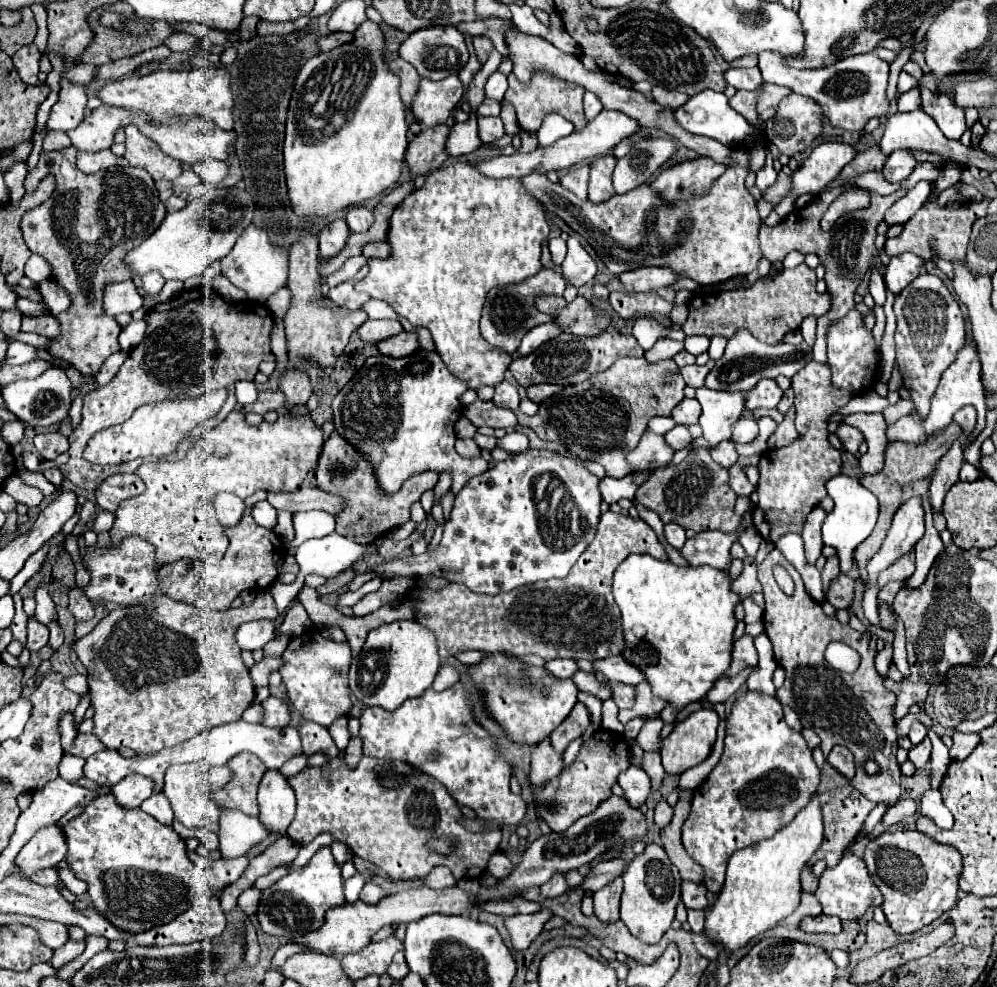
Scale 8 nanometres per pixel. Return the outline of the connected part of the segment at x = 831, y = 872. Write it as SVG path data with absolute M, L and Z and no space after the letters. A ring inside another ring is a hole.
M844 854L838 866L826 868L824 874L820 876L820 886L814 894L816 894L818 902L822 904L826 916L836 916L836 918L848 920L848 922L858 922L870 908L882 906L882 902L884 902L880 890L872 882L872 878L864 866L864 860L856 854Z

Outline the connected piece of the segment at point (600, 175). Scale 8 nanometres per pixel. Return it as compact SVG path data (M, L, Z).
M604 156L594 160L590 166L592 166L592 172L590 172L590 184L588 184L588 200L606 202L616 194L612 188L612 172L616 166L616 158Z

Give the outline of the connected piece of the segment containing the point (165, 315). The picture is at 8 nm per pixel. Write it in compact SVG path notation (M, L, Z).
M208 286L182 290L170 302L154 306L146 316L146 336L128 354L118 374L96 392L84 396L82 420L70 434L70 460L60 466L66 480L84 490L96 490L96 486L116 472L136 472L136 468L148 458L138 458L118 466L98 466L82 458L86 442L100 430L120 424L138 406L148 402L178 400L190 396L190 386L204 382L210 390L228 388L228 398L234 396L236 380L254 380L258 364L262 360L274 360L270 350L272 314L260 304L228 302Z

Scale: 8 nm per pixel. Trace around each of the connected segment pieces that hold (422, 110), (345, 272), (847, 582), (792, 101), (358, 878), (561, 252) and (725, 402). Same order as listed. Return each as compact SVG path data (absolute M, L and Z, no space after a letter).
M451 74L442 82L422 80L412 100L412 114L424 126L438 126L446 122L464 94L458 74Z
M363 255L353 256L346 260L342 268L326 278L326 283L330 288L352 278L362 266L367 264L367 258Z
M840 574L834 582L832 582L832 590L826 594L830 604L840 610L840 608L850 608L852 598L854 598L854 580Z
M790 94L776 108L776 116L766 122L764 136L782 154L794 156L796 152L804 152L822 134L822 124L824 114L818 102Z
M378 868L375 872L357 872L353 877L344 882L344 896L346 901L354 903L359 899L359 894L363 886L374 876L382 877L386 880L393 881L382 869Z
M550 238L550 254L552 254L552 262L560 266L566 256L566 242L562 238Z
M698 388L696 400L702 406L700 426L704 438L716 446L732 436L732 426L744 414L744 394L742 392L716 392L710 388Z

